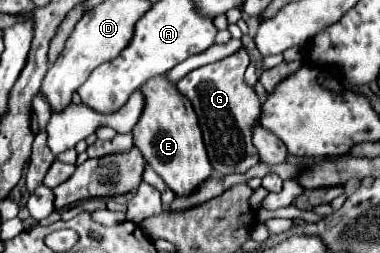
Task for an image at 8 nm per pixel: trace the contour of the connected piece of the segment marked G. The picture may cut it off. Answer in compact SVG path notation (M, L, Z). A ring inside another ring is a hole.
M241 47L237 53L217 63L191 71L177 83L179 93L193 103L209 159L213 163L213 169L221 175L247 173L253 165L259 163L251 135L253 135L253 121L257 121L261 115L261 101L257 91L245 81L247 65L249 65L249 53L245 47Z

